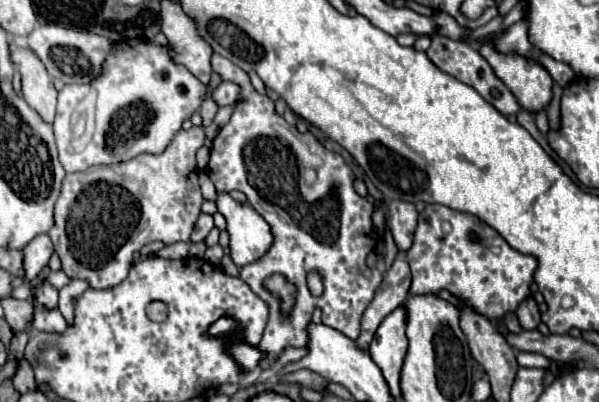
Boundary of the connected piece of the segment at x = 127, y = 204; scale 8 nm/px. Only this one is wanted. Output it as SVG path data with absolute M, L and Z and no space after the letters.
M192 126L190 130L180 130L168 150L160 156L142 154L140 158L134 158L132 162L116 164L116 166L94 166L84 172L74 172L64 178L60 198L56 202L54 212L54 226L48 232L48 236L54 242L56 254L62 260L62 270L68 274L68 278L80 278L90 284L90 288L96 290L108 290L118 286L132 266L134 254L150 244L150 242L188 242L190 234L194 230L194 224L200 216L200 206L204 202L200 194L198 174L196 174L196 152L204 146L204 128Z

